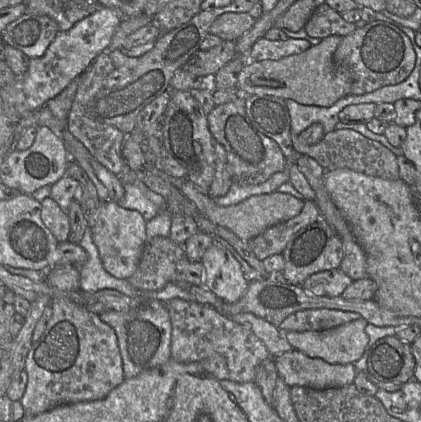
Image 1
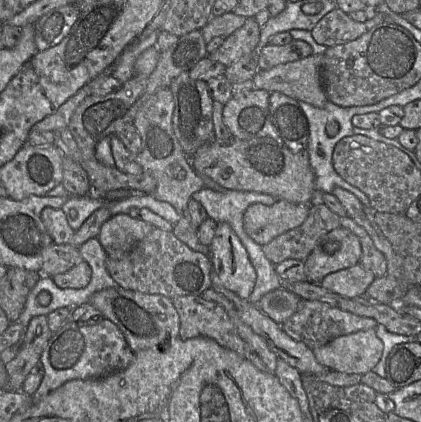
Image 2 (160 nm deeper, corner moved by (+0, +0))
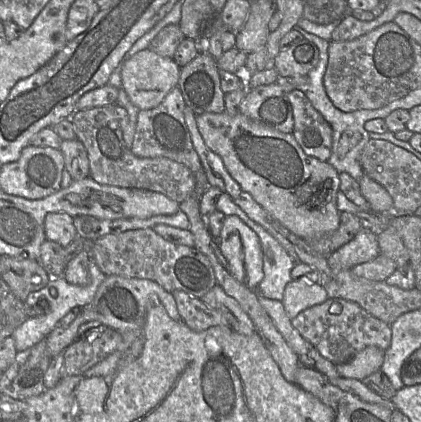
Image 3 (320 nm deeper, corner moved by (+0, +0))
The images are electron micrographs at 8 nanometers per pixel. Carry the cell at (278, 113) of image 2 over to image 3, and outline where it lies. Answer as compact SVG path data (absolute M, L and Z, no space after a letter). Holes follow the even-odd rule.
M300 89L288 93L294 126L292 135L308 156L328 161L332 153L332 127Z

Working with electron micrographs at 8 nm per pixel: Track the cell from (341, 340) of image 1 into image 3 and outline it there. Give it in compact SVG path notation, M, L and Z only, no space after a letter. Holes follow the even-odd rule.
M369 346L358 352L348 362L336 365L340 377L362 380L382 367L385 351Z

